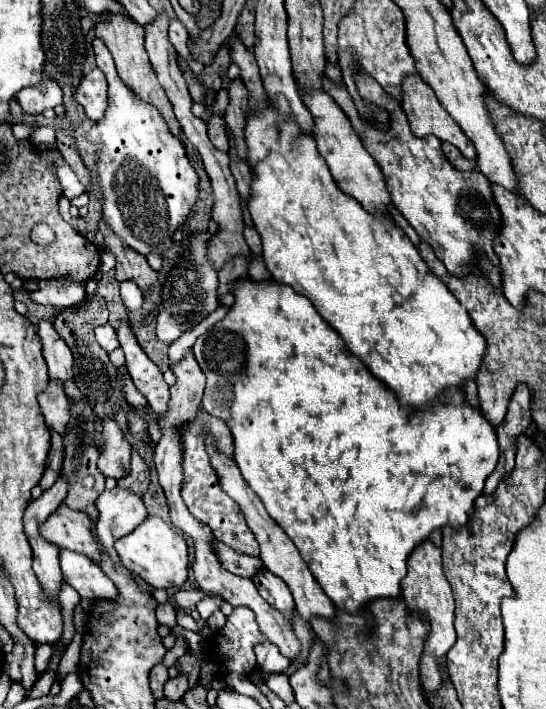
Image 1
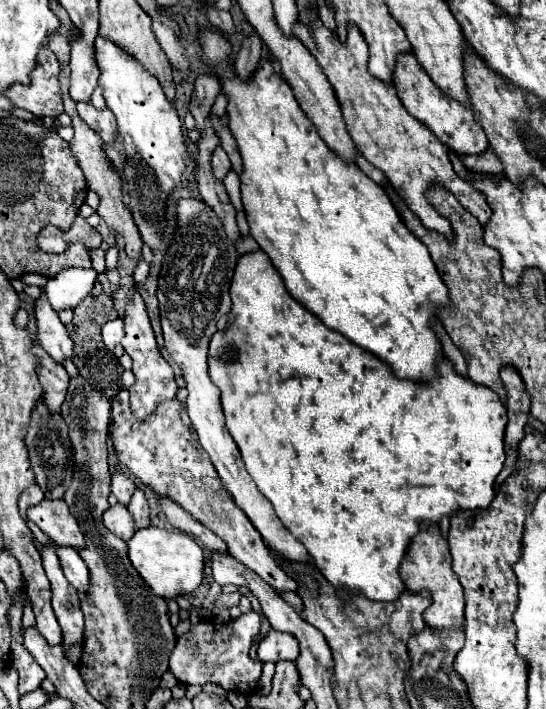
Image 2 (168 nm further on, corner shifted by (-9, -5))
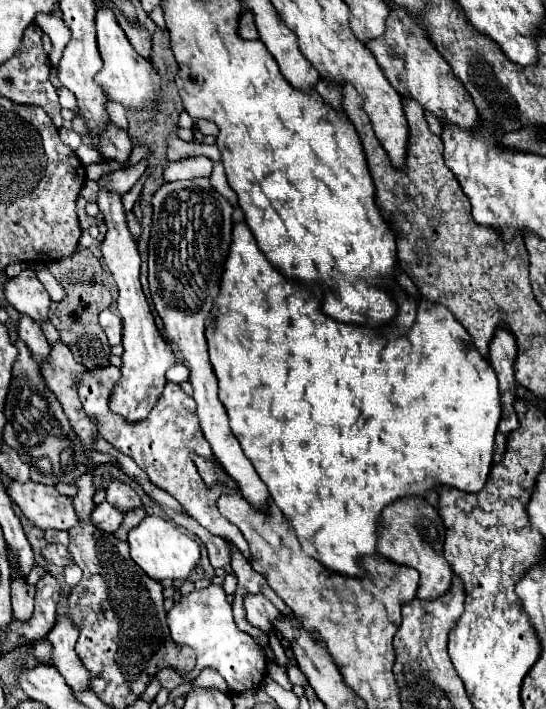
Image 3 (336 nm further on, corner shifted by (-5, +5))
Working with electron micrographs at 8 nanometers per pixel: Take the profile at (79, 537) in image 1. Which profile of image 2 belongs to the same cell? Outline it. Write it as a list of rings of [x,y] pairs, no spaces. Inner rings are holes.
[[[44,498],[40,504],[28,508],[28,520],[32,520],[58,546],[84,548],[84,534],[64,500]]]

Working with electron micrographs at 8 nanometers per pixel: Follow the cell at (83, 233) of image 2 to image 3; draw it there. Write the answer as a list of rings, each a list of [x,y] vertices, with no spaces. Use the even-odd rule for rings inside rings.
[[[78,246],[76,254],[72,254],[72,258],[64,258],[64,260],[52,262],[52,264],[60,264],[60,272],[68,272],[68,270],[88,272],[88,276],[80,282],[64,282],[66,298],[62,302],[52,302],[50,304],[50,322],[60,332],[60,340],[72,350],[76,362],[84,364],[88,370],[110,366],[110,360],[108,360],[110,358],[110,344],[106,340],[104,330],[98,324],[98,314],[102,310],[110,308],[112,296],[106,290],[106,286],[102,284],[102,264],[100,264],[100,260],[88,248]]]

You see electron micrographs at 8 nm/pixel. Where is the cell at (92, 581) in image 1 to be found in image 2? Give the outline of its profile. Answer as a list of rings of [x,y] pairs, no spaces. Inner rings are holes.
[[[60,546],[56,550],[56,554],[58,554],[62,572],[68,578],[68,582],[78,592],[86,592],[88,584],[90,584],[90,576],[88,576],[88,568],[86,568],[84,560],[80,558],[80,554],[76,550],[72,550],[72,548],[66,548],[66,546]]]

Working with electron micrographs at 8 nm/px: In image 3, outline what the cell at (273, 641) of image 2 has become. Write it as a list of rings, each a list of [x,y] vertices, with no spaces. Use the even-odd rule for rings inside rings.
[[[246,594],[244,596],[244,608],[246,608],[246,618],[252,626],[260,628],[264,634],[270,634],[274,630],[274,620],[284,618],[282,612],[266,600],[262,594]]]

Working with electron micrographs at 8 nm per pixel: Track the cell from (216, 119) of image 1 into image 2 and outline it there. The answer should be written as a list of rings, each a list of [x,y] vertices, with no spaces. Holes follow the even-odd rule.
[[[222,148],[214,150],[214,154],[212,154],[212,174],[214,174],[214,178],[224,180],[228,170],[230,170],[230,160],[228,160],[226,152]]]

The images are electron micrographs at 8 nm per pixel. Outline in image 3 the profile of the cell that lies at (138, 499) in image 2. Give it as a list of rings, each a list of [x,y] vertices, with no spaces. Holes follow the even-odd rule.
[[[140,506],[138,510],[130,510],[130,512],[124,516],[124,522],[122,522],[120,530],[116,530],[116,538],[120,538],[120,540],[126,540],[126,534],[128,534],[128,530],[132,530],[134,526],[138,526],[138,522],[140,522],[140,520],[144,520],[144,516],[146,516],[146,512],[144,512],[144,506]]]

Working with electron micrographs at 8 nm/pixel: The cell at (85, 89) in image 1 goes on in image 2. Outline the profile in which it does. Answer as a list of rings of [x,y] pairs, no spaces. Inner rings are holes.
[[[78,104],[78,114],[102,138],[102,142],[114,144],[118,126],[116,126],[114,114],[108,108],[106,110],[96,110],[92,104]]]

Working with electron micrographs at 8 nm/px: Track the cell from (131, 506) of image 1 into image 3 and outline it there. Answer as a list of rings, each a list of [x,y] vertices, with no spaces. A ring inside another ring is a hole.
[[[102,502],[102,504],[98,504],[96,508],[94,508],[94,512],[92,512],[92,522],[98,526],[98,528],[102,528],[104,532],[116,532],[118,530],[118,526],[122,524],[122,518],[124,518],[124,514],[122,514],[122,510],[118,510],[116,506],[112,506],[110,502]]]

